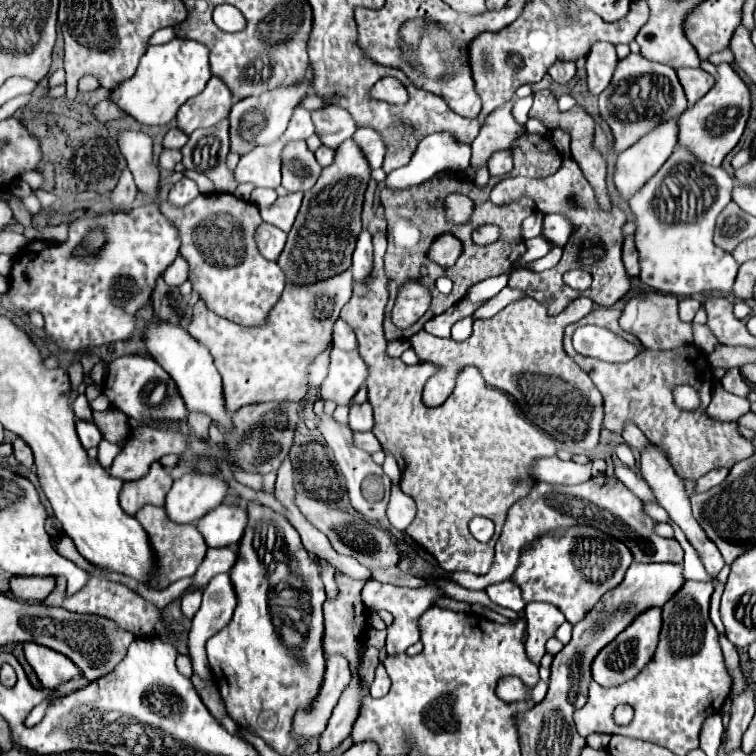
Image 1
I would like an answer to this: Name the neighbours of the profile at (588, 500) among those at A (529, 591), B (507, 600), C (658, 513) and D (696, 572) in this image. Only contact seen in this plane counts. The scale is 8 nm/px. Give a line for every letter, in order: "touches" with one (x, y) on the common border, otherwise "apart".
A: touches (568, 527)
B: touches (496, 583)
C: touches (647, 514)
D: touches (681, 547)

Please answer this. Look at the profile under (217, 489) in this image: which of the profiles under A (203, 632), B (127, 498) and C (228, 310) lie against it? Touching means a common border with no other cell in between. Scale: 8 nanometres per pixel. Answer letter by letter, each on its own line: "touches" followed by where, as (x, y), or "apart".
A: apart
B: touches (167, 493)
C: apart

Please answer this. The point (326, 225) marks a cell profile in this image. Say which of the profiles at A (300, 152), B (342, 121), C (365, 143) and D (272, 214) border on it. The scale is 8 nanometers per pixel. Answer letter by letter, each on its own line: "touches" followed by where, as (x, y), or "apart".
A: touches (315, 182)
B: touches (341, 143)
C: touches (362, 153)
D: touches (297, 212)

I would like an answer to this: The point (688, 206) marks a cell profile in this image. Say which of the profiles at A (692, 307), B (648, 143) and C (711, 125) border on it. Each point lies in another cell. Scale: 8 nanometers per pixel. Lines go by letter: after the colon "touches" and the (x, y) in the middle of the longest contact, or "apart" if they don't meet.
A: touches (690, 296)
B: touches (655, 172)
C: touches (696, 157)

